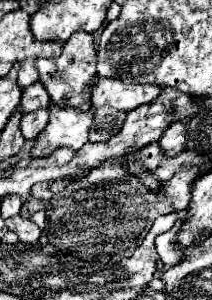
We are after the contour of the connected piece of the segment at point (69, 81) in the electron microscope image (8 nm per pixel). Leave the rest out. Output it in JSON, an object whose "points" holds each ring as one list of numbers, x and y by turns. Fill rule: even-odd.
{"points":[[77,32,69,38,69,42,63,46,63,52,59,58,55,60,37,60,35,66,41,74,41,84,47,88,51,102,59,104,59,106,73,106,73,108,81,108,81,110,89,110,91,108,91,98,89,98,89,90,95,84,95,78,99,78,97,74,97,50,95,50,95,40,91,34,87,32]]}

